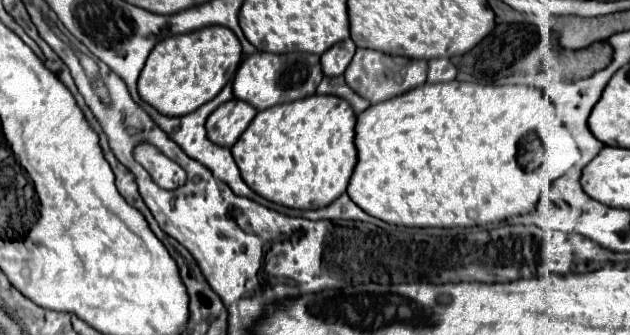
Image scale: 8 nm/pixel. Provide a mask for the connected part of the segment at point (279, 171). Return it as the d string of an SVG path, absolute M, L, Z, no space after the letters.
M310 95L300 101L282 103L260 111L256 119L252 119L252 127L244 131L240 143L236 143L236 147L232 147L230 151L244 183L260 197L292 209L320 209L338 199L348 187L350 175L356 165L354 125L356 115L344 99L334 95Z

